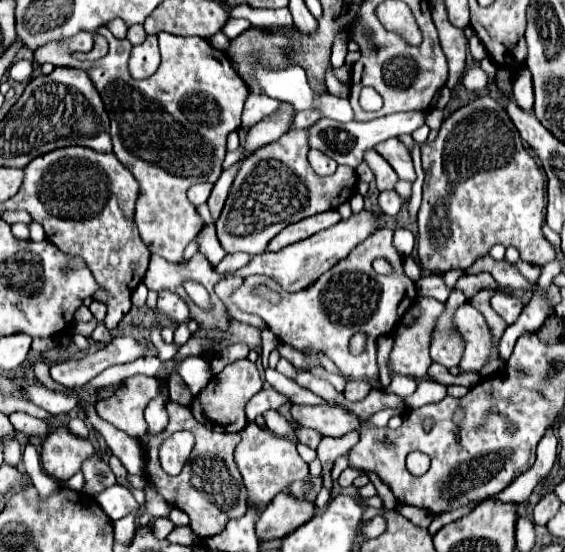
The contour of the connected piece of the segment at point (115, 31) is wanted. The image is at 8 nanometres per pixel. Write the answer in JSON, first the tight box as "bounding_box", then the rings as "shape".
{"bounding_box":[107,18,128,39],"shape":[[[116,18],[110,21],[107,24],[107,28],[111,31],[111,33],[119,39],[124,39],[127,34],[128,27],[120,18]]]}

